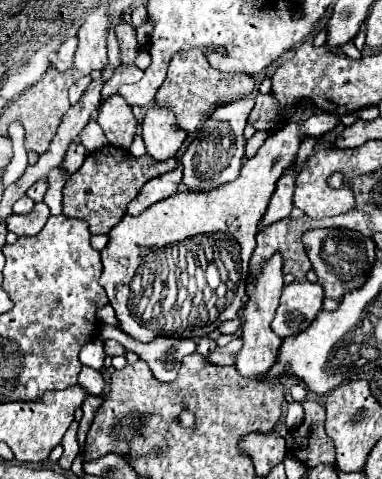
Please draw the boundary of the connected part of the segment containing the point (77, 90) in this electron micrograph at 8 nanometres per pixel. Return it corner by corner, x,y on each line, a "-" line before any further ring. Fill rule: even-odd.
84,76
84,78
80,78
70,90
68,90
68,94
70,94
70,104
76,104
78,100
80,100
80,96
84,94
84,90
86,90
86,86
92,82
92,78
90,76

